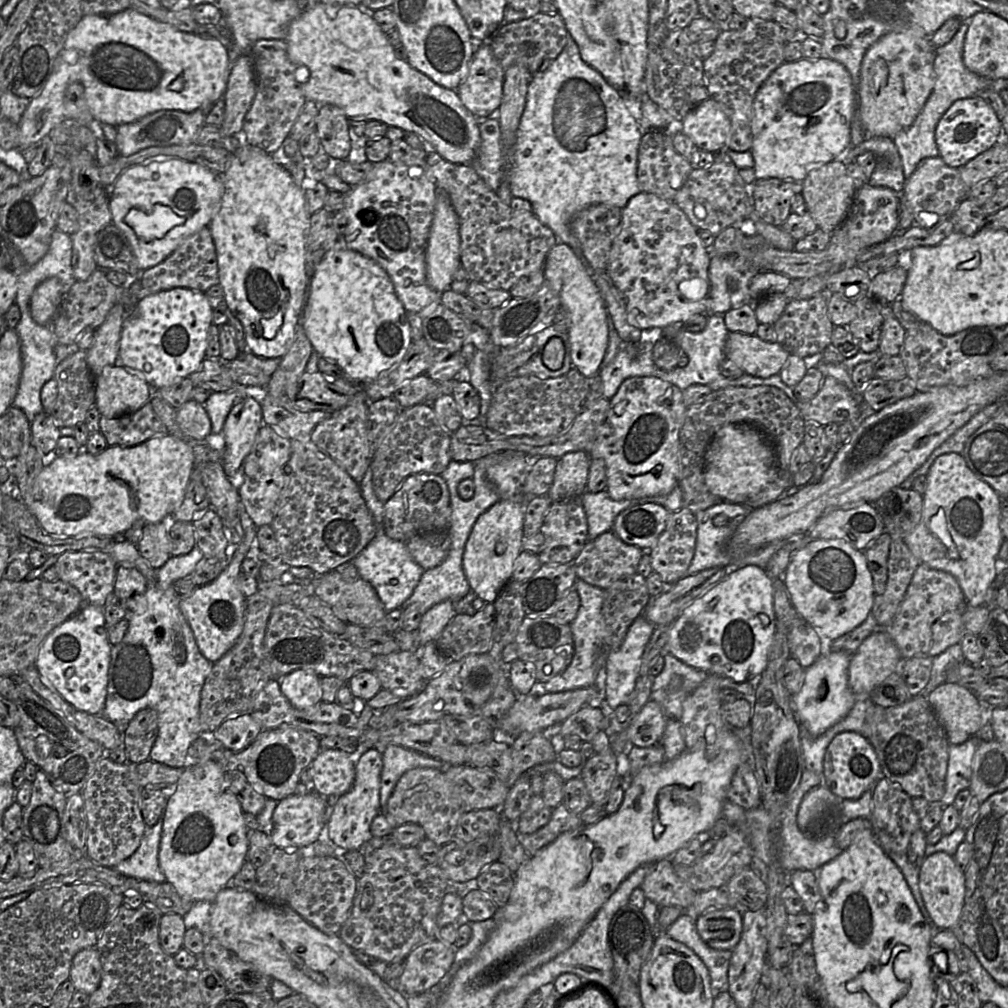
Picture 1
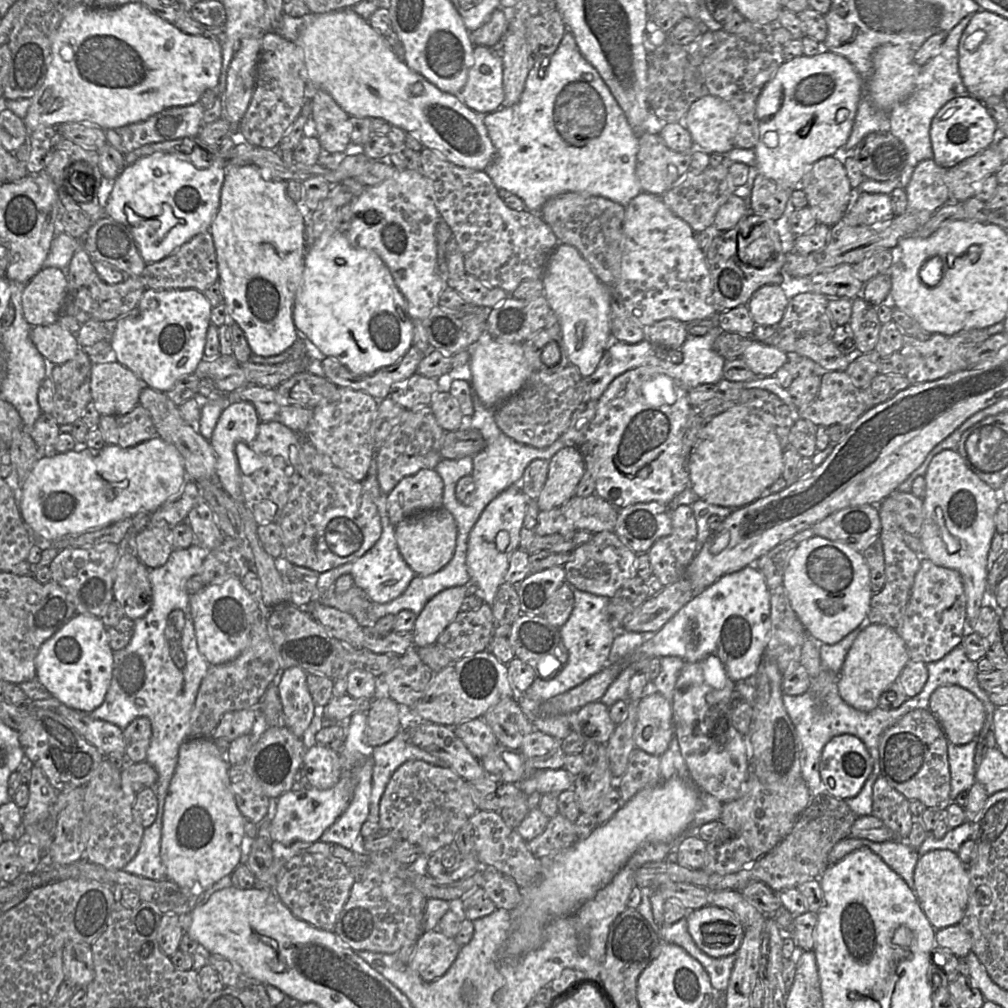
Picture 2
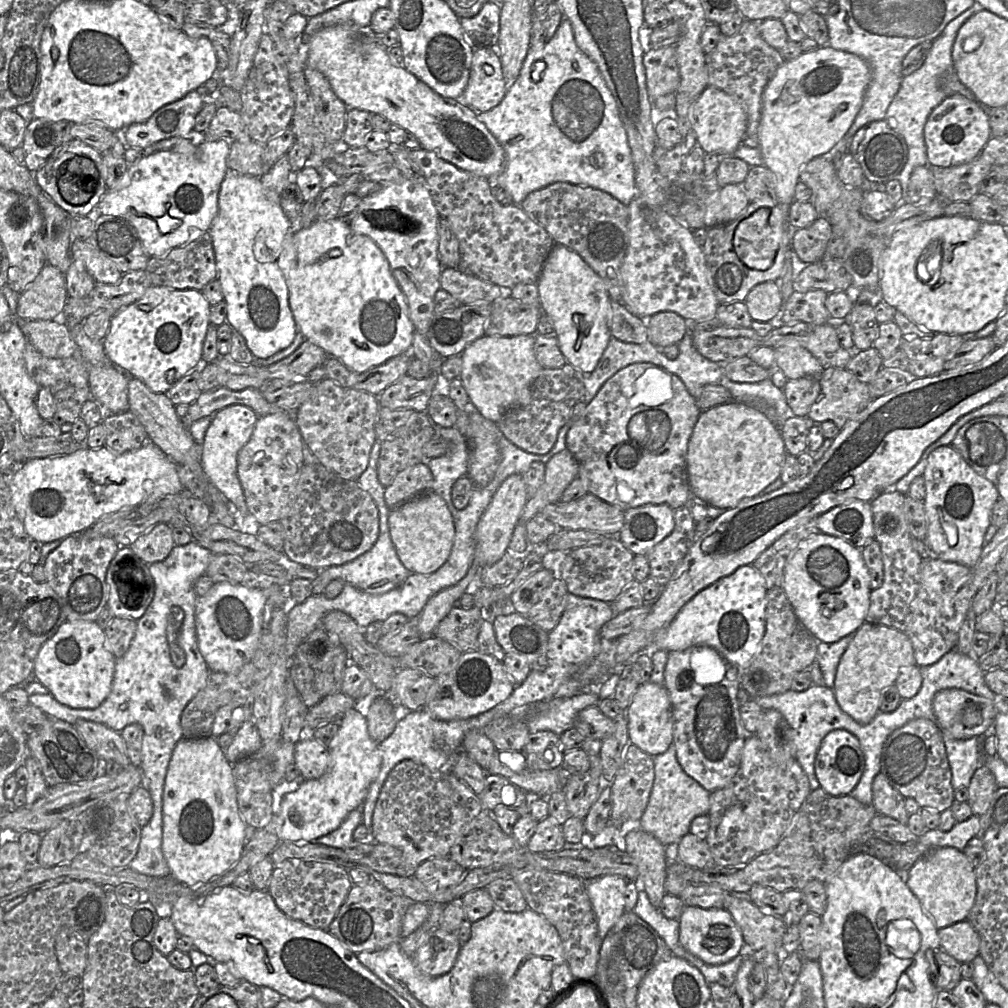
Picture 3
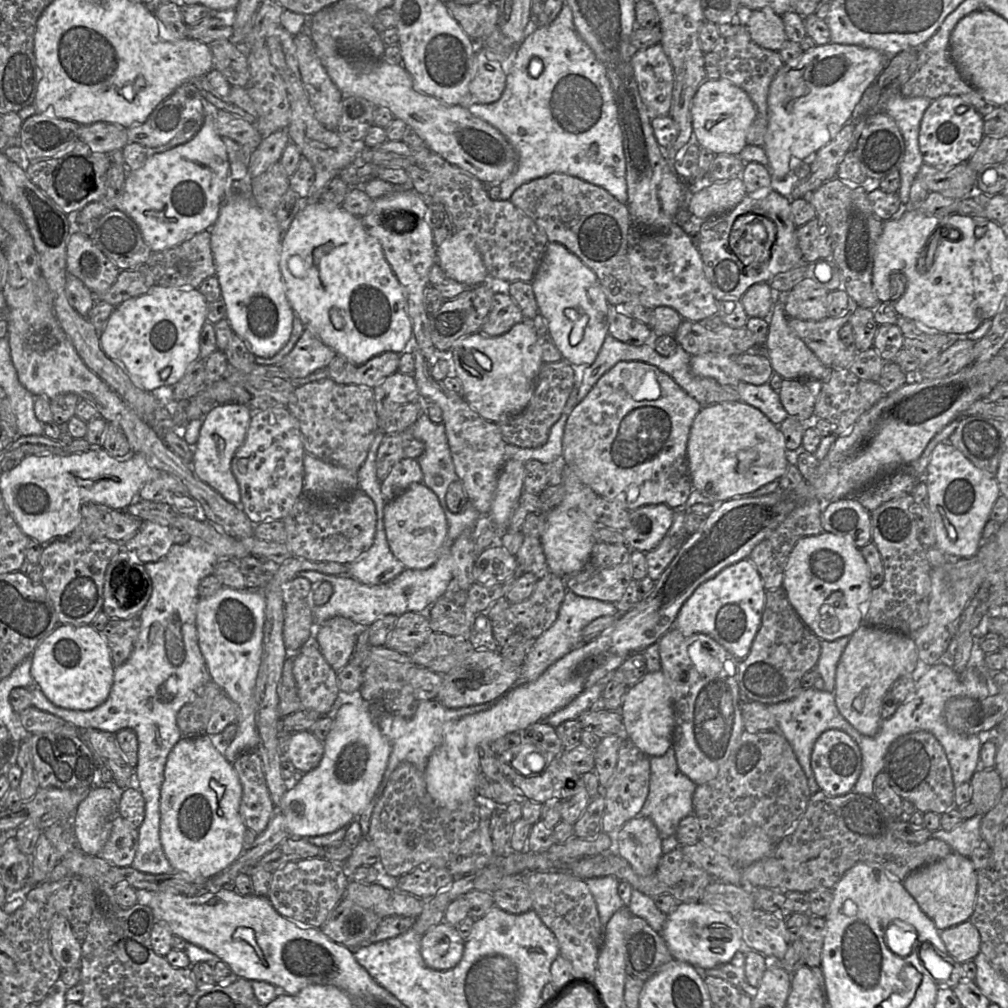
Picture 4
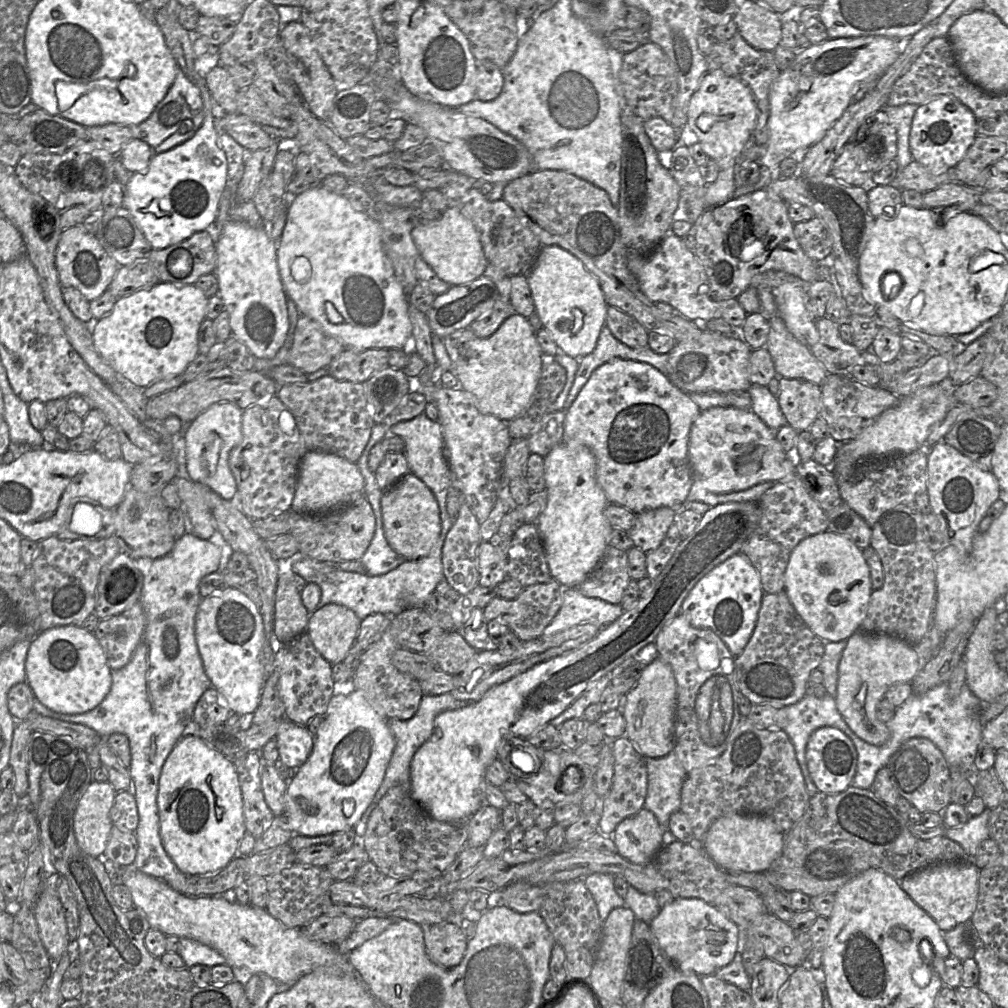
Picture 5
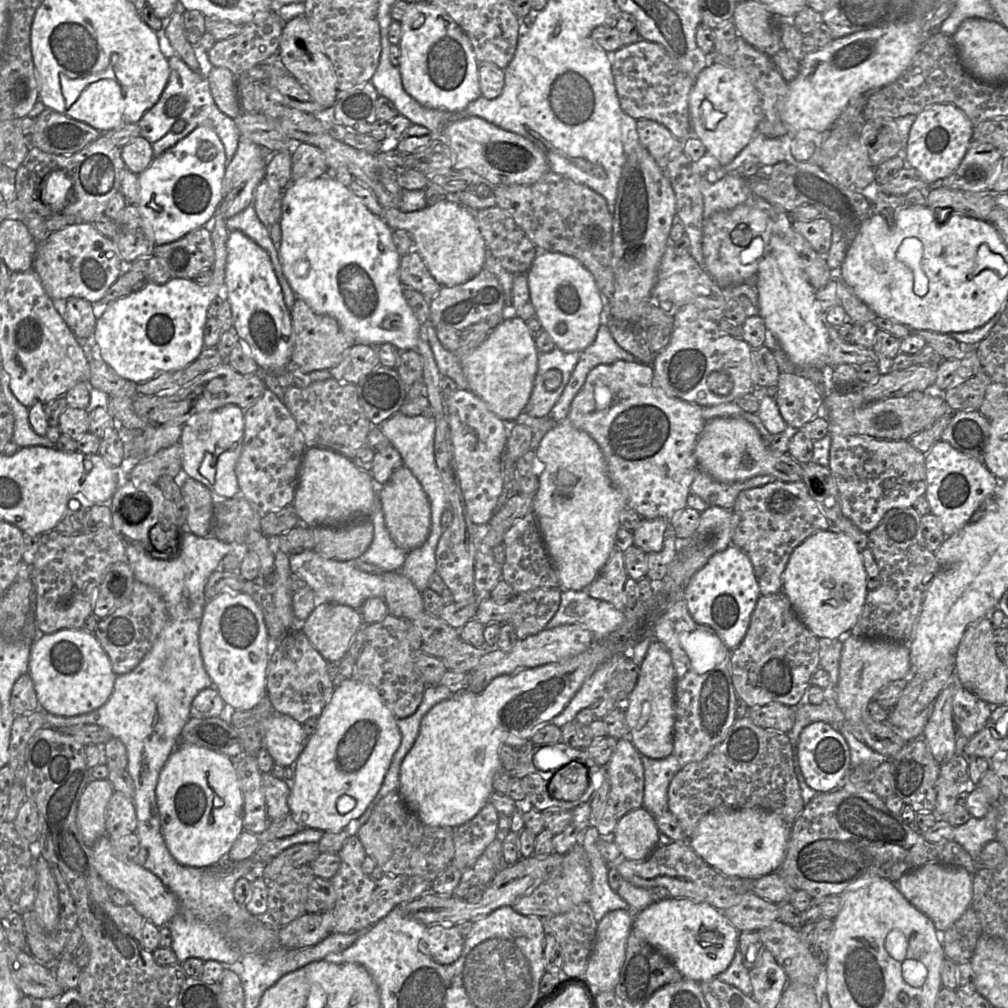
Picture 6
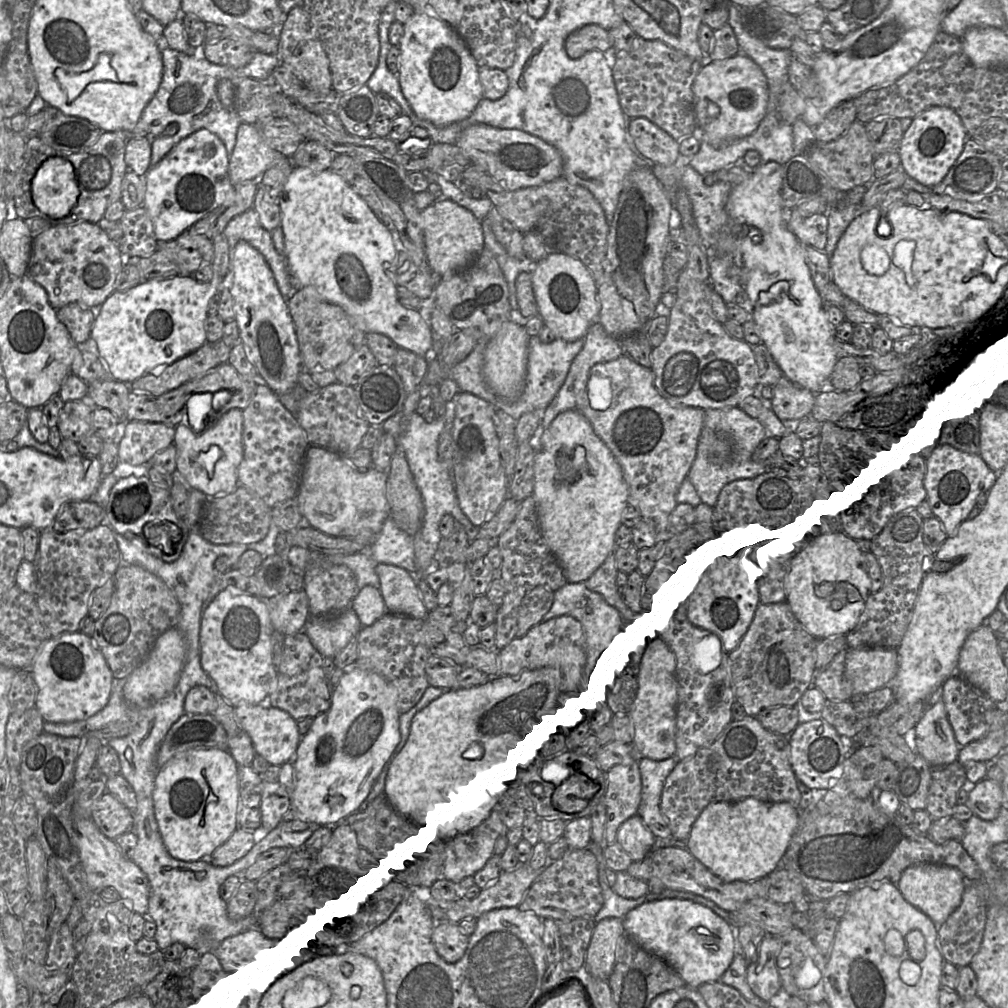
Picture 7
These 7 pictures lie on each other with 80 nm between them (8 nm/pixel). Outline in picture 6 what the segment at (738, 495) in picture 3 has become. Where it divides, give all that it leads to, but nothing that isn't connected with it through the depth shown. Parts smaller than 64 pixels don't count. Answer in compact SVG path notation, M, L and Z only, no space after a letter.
M742 418L707 421L697 440L695 456L699 468L720 482L741 482L760 475L771 475L783 482L802 481L803 465L788 453L771 451L755 426Z

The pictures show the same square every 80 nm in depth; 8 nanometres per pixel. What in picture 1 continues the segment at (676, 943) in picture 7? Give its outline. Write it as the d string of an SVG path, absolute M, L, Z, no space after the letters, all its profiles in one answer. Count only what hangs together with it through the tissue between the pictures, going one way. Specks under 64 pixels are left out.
M735 907L711 909L696 918L696 928L709 947L733 950L743 930L742 910Z

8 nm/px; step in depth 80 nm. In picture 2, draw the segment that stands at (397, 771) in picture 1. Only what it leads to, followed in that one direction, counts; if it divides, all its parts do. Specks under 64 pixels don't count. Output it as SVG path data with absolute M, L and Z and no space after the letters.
M412 724L408 725L408 727L402 728L393 739L391 739L390 741L388 741L387 743L385 743L383 745L374 747L372 750L372 758L374 761L374 767L373 767L373 777L372 777L370 811L369 811L369 815L367 818L367 820L369 820L369 821L374 821L374 822L379 821L379 805L380 805L380 800L382 798L382 795L384 794L384 791L385 791L392 775L403 763L405 763L407 761L423 761L423 762L426 762L428 764L432 764L432 765L437 766L437 767L447 767L447 765L444 761L431 755L427 751L421 749L420 747L416 746L415 744L413 744L411 742L411 740L409 738L409 733L407 731L407 729L411 725Z

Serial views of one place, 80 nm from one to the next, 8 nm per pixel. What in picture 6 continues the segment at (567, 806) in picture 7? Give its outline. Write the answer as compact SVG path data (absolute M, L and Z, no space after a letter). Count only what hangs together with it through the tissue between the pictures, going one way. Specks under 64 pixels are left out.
M571 761L561 768L549 783L549 793L557 800L578 800L587 790L589 780L582 763Z

